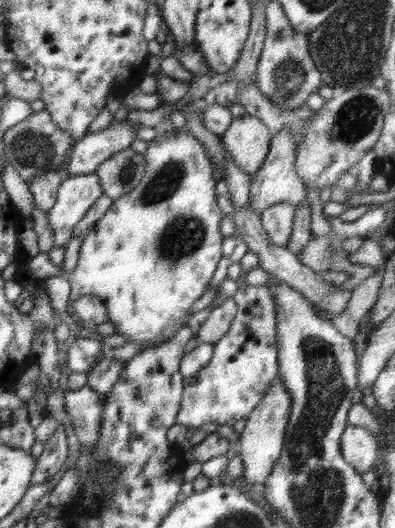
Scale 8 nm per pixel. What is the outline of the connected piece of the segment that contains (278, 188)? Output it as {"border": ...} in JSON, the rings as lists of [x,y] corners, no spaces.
{"border":[[[288,129],[278,131],[273,137],[270,145],[268,155],[264,159],[264,163],[260,166],[260,169],[255,172],[256,177],[250,184],[250,199],[248,207],[256,213],[262,214],[268,206],[274,205],[274,203],[280,203],[286,201],[286,203],[292,203],[296,206],[298,203],[302,203],[308,195],[307,190],[304,187],[304,181],[298,177],[295,167],[296,159],[296,143],[293,133],[289,133]]]}

